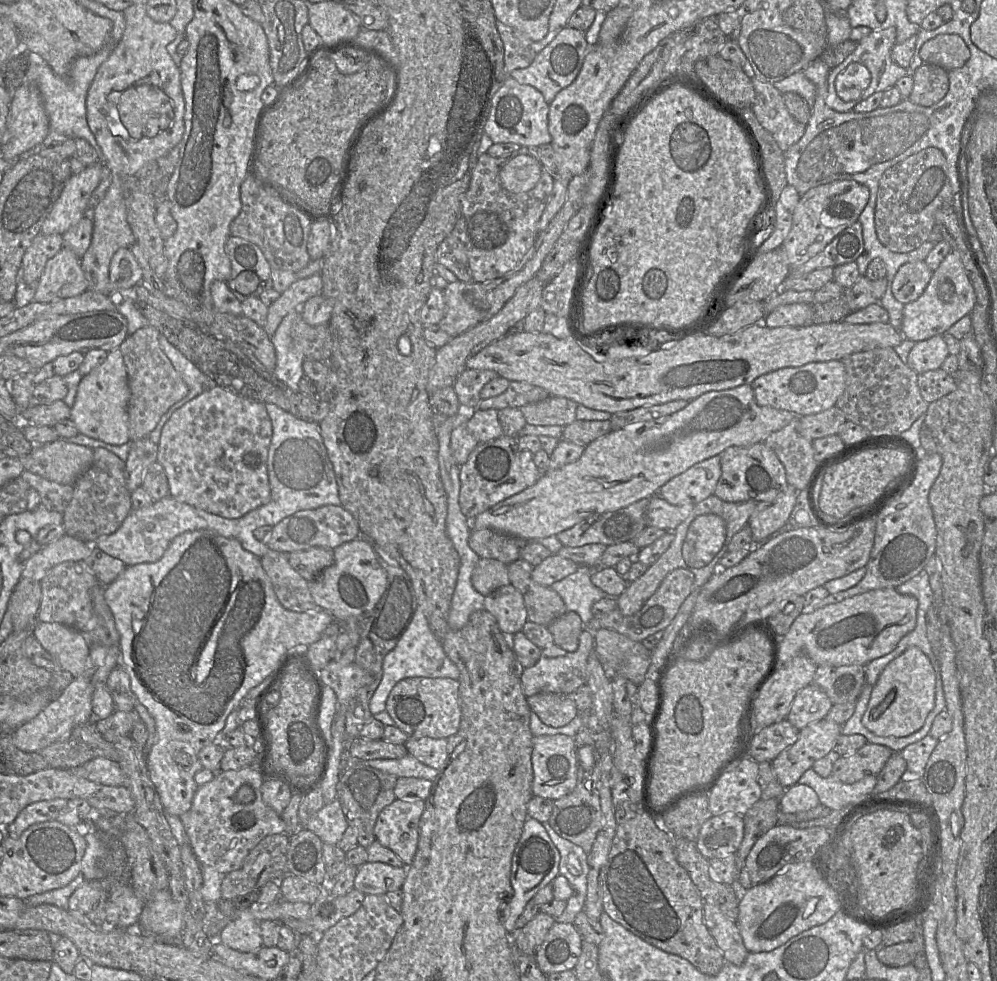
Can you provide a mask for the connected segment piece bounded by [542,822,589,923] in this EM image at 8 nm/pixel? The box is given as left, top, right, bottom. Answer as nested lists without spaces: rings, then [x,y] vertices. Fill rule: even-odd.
[[[542,822],[542,825],[559,850],[559,874],[567,878],[573,890],[564,912],[556,918],[556,922],[573,923],[576,915],[584,909],[587,896],[588,854],[578,845],[559,836],[549,822]]]

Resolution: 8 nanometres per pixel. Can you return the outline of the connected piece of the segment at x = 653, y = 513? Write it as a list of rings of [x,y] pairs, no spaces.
[[[656,494],[650,497],[646,509],[646,525],[673,532],[690,515],[694,506],[693,504],[672,505]]]

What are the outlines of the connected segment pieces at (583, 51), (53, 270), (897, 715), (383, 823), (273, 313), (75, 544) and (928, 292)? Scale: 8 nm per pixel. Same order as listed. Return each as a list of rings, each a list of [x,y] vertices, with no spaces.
[[[566,26],[526,68],[513,70],[509,77],[520,84],[530,85],[543,95],[548,105],[553,102],[559,91],[569,86],[578,76],[590,46],[585,39],[585,33]]]
[[[63,247],[46,263],[36,285],[33,301],[48,303],[77,296],[87,290],[87,282],[79,258]]]
[[[912,646],[892,660],[880,674],[862,717],[862,724],[882,737],[905,737],[918,731],[935,705],[936,673],[932,662]]]
[[[396,799],[379,813],[374,827],[376,840],[392,850],[409,867],[419,841],[419,822],[424,800]]]
[[[314,274],[307,278],[296,280],[292,285],[268,307],[267,321],[264,326],[266,334],[270,337],[274,335],[282,320],[291,312],[298,311],[301,306],[311,297],[322,293],[322,278],[320,274]]]
[[[65,534],[43,545],[26,561],[22,578],[40,582],[48,571],[60,563],[85,560],[93,548],[90,543]]]
[[[958,252],[949,253],[936,271],[922,295],[904,305],[900,332],[903,339],[913,342],[943,335],[953,324],[970,315],[976,302],[974,288],[966,274]]]

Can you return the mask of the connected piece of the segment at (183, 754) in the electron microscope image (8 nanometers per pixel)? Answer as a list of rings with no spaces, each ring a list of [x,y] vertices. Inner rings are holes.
[[[210,530],[188,531],[176,536],[157,562],[126,566],[116,579],[105,587],[104,598],[113,614],[115,626],[120,635],[119,666],[129,675],[131,689],[138,702],[148,709],[156,724],[156,742],[147,755],[150,778],[159,794],[165,812],[179,817],[190,809],[194,794],[198,789],[194,776],[203,768],[198,757],[200,750],[216,739],[220,739],[221,731],[229,714],[233,710],[239,709],[241,701],[251,689],[272,674],[285,654],[315,643],[325,629],[335,621],[333,616],[324,610],[294,612],[285,609],[274,592],[272,583],[261,565],[260,558],[245,550],[238,540],[223,537]]]

